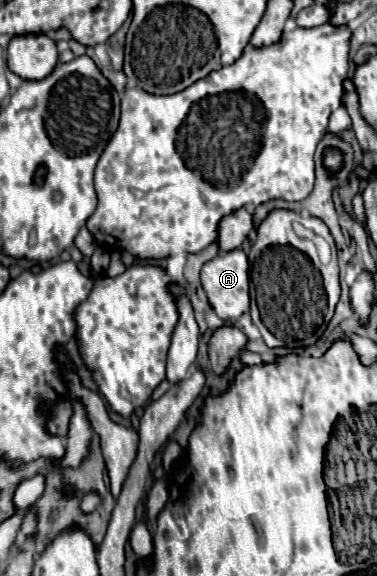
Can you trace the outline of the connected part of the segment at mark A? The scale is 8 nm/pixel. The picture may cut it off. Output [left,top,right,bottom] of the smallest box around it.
[201,249,249,321]

